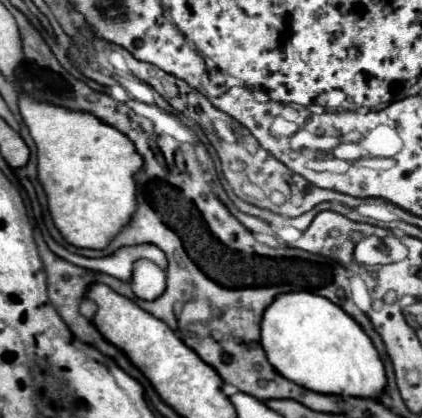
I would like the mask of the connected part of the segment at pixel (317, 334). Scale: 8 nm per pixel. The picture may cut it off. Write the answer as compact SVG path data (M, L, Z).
M312 292L278 294L264 310L262 348L270 364L288 380L320 394L364 394L378 398L386 386L384 364L364 330L340 306Z

